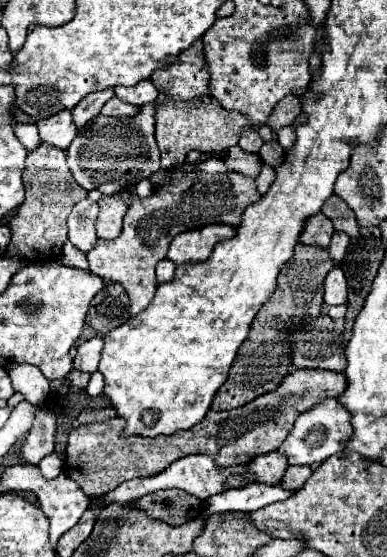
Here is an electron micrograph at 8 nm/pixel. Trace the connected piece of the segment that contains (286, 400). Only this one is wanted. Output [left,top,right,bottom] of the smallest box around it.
[64,370,346,498]

